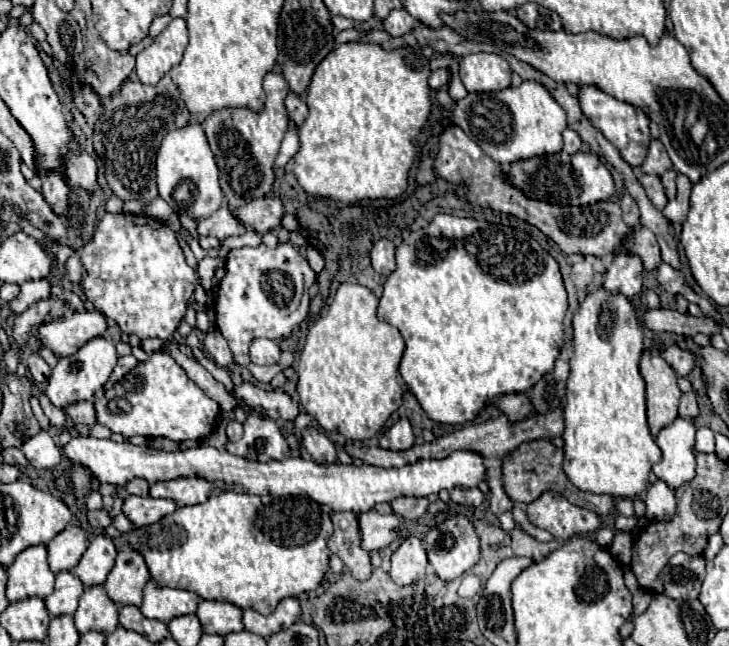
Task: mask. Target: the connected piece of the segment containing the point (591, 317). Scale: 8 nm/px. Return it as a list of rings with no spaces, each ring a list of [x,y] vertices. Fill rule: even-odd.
[[[597,288],[595,292],[591,292],[585,302],[581,302],[579,310],[575,312],[573,318],[573,358],[569,360],[571,364],[571,374],[567,380],[567,404],[563,410],[563,420],[565,420],[565,430],[561,434],[563,438],[563,470],[567,474],[567,478],[583,492],[593,492],[593,494],[609,494],[613,498],[637,498],[645,488],[647,488],[647,478],[649,472],[653,468],[653,464],[657,464],[661,460],[661,452],[659,446],[655,444],[653,436],[649,434],[649,426],[647,426],[647,416],[645,416],[645,384],[643,378],[639,376],[639,360],[641,360],[641,352],[643,352],[643,330],[639,326],[639,320],[635,316],[635,308],[631,306],[631,302],[625,296],[611,296],[611,292],[603,292],[603,288]]]

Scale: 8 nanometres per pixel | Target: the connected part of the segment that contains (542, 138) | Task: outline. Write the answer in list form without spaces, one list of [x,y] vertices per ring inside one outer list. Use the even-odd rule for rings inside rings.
[[[525,80],[517,88],[509,86],[499,92],[469,92],[455,104],[453,122],[459,124],[489,158],[503,166],[517,160],[561,152],[561,134],[567,128],[563,108],[551,98],[543,84],[533,80]]]

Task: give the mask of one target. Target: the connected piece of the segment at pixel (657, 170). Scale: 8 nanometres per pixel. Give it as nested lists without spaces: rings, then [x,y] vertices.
[[[651,140],[651,146],[649,146],[649,154],[645,158],[645,162],[641,164],[641,172],[643,174],[663,174],[667,172],[669,168],[673,168],[669,156],[667,156],[667,150],[663,148],[663,144],[659,140]]]

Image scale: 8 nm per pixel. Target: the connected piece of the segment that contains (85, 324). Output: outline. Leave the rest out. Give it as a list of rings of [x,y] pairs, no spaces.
[[[71,312],[49,324],[37,328],[37,336],[43,346],[51,348],[55,356],[71,356],[89,340],[105,336],[107,322],[101,312]]]

